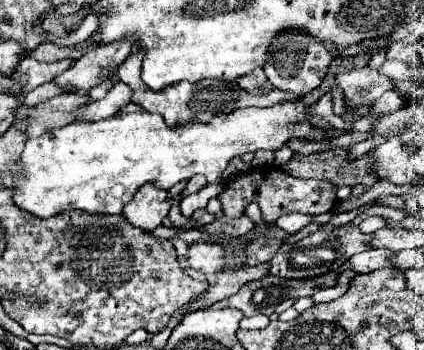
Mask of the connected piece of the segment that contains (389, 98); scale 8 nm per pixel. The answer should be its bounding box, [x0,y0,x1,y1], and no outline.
[374,91,404,113]

